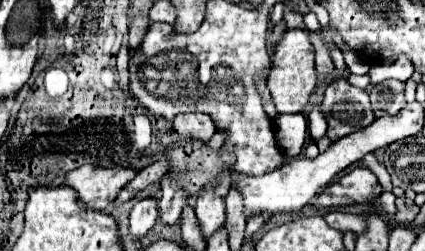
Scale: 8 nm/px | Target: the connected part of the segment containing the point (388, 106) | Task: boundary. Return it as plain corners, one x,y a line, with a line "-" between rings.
388,80
388,82
390,82
390,90
382,88
382,92
376,92
376,94
370,92
370,102
376,118
392,116
406,104
402,96
402,82
398,80

